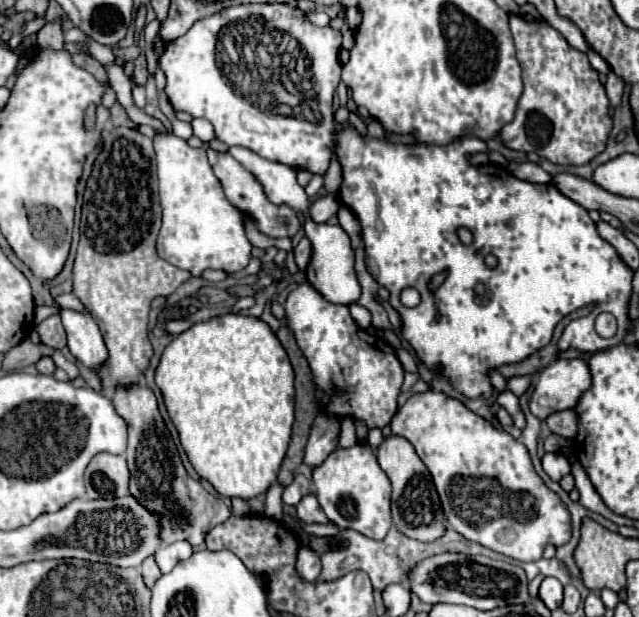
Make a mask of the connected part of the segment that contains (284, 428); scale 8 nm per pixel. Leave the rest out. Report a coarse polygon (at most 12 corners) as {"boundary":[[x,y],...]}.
{"boundary":[[258,317],[194,323],[156,385],[220,495],[276,481],[294,371]]}

